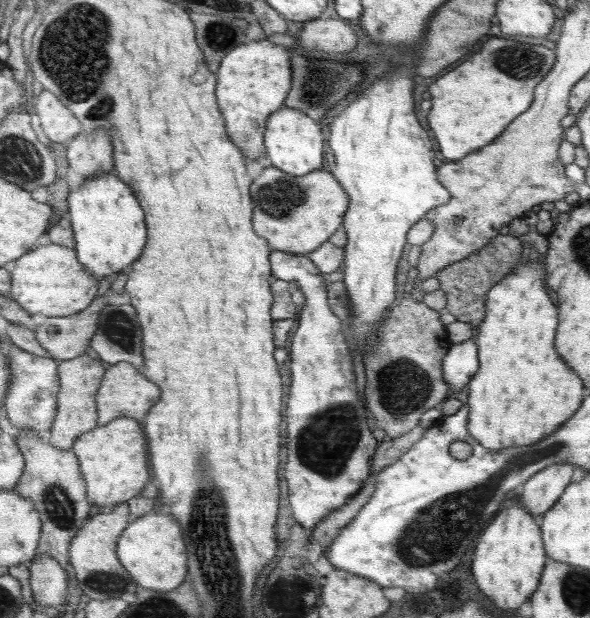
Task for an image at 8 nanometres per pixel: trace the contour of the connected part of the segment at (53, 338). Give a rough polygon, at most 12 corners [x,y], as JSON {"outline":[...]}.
{"outline":[[107,296],[88,310],[48,317],[37,341],[62,362],[85,354]]}

